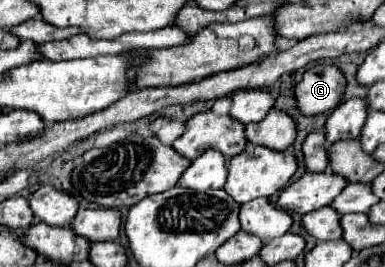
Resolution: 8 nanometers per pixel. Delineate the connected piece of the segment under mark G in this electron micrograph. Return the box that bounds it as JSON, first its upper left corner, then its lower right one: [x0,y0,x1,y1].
[294,65,346,115]

